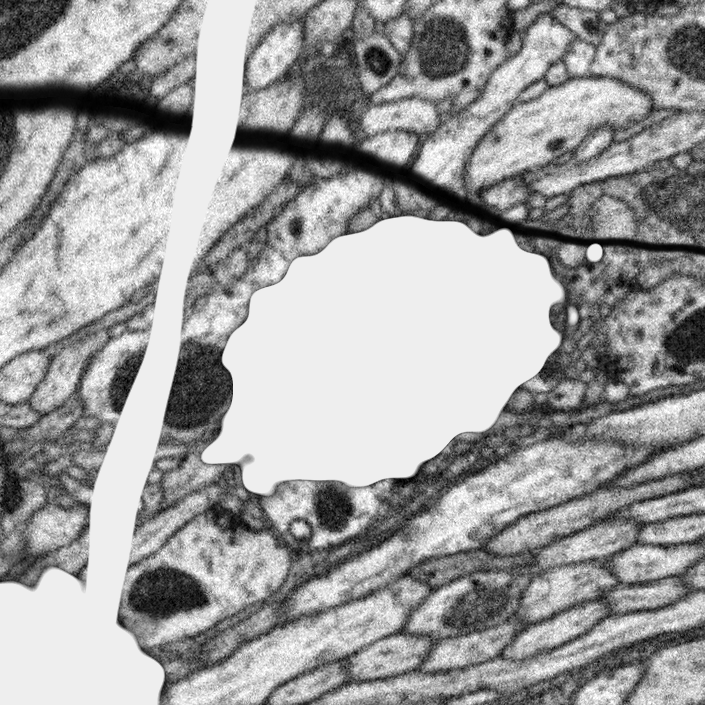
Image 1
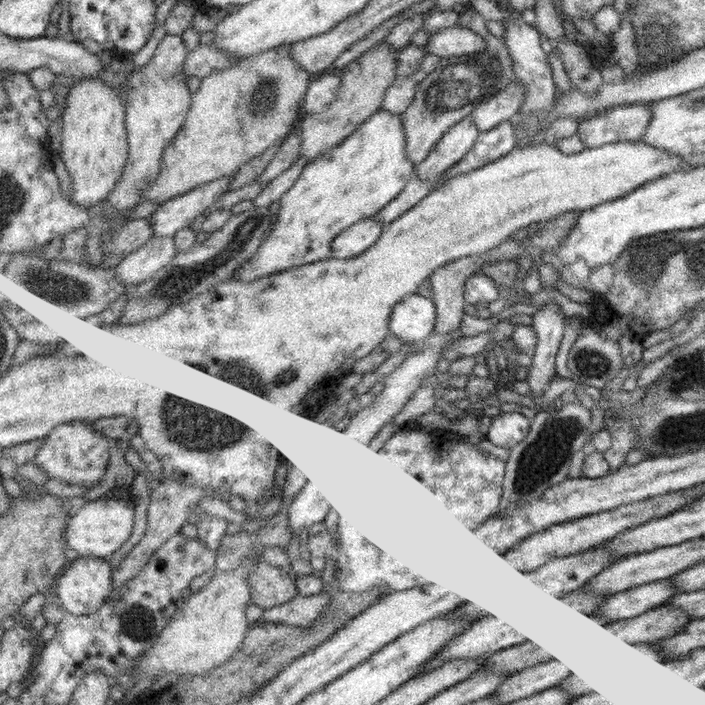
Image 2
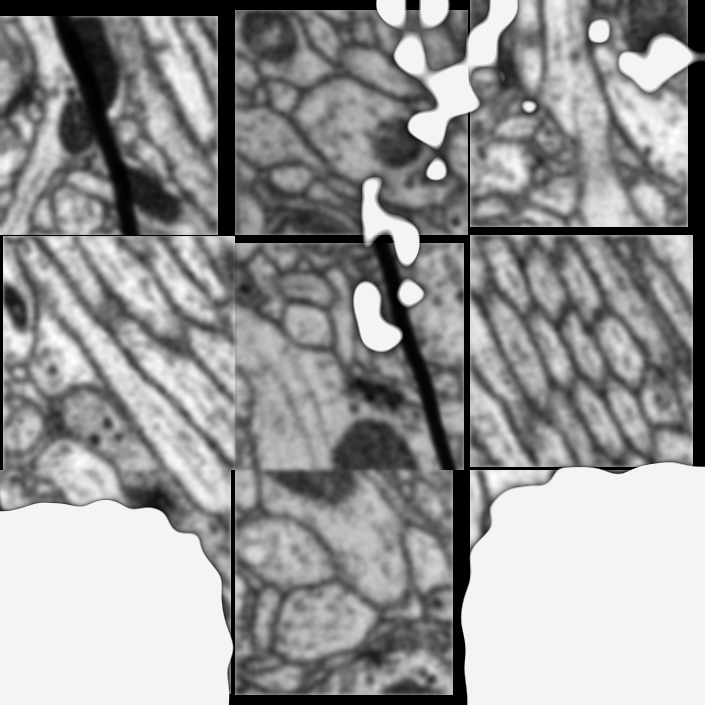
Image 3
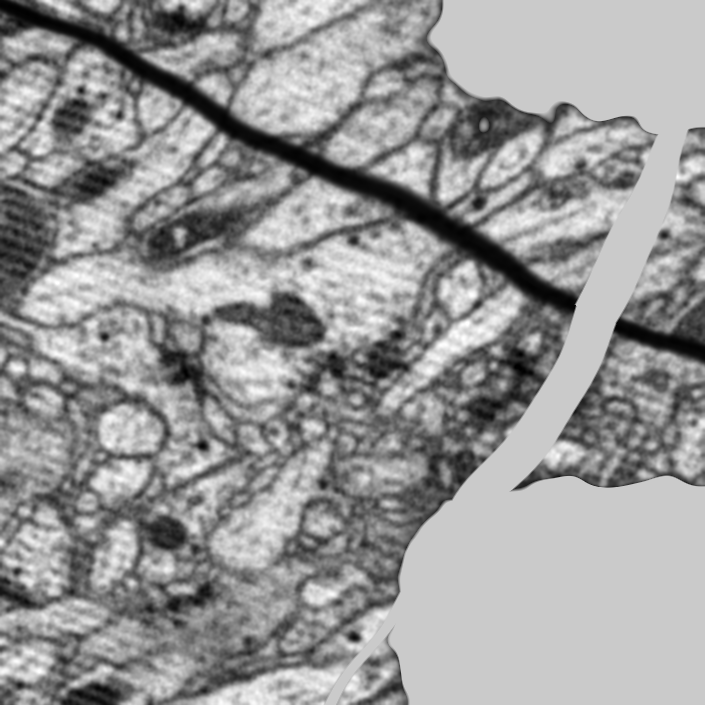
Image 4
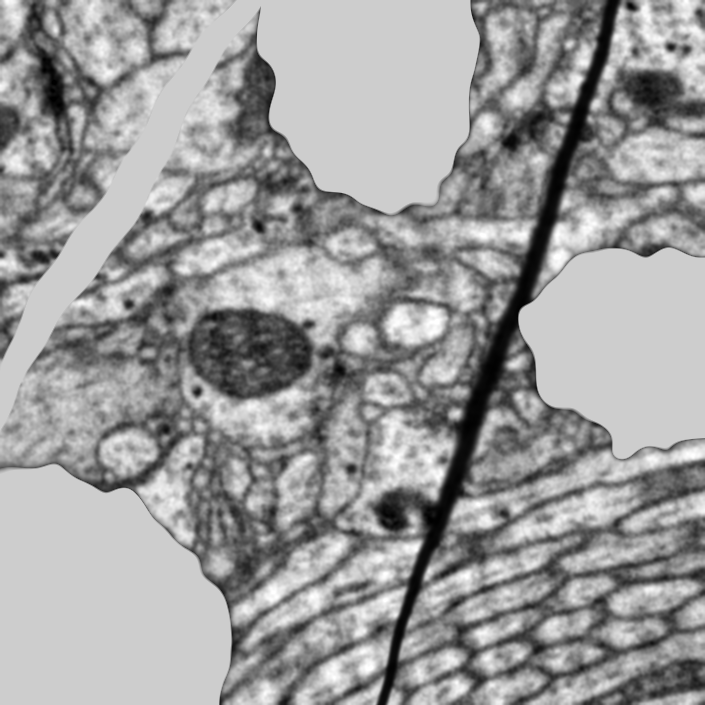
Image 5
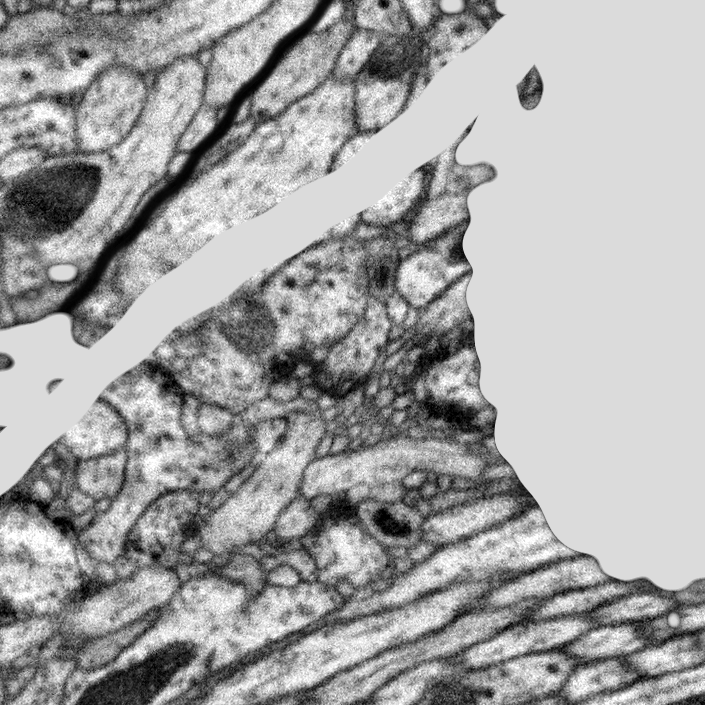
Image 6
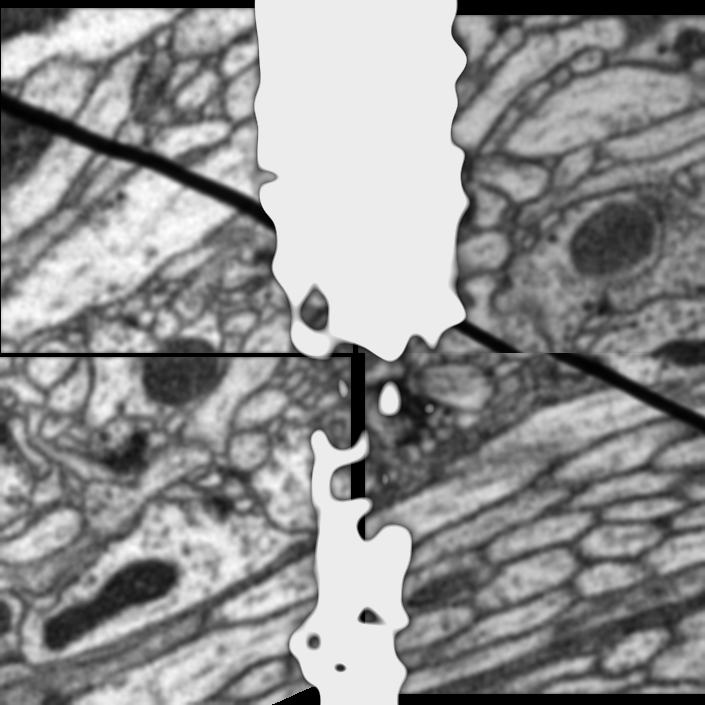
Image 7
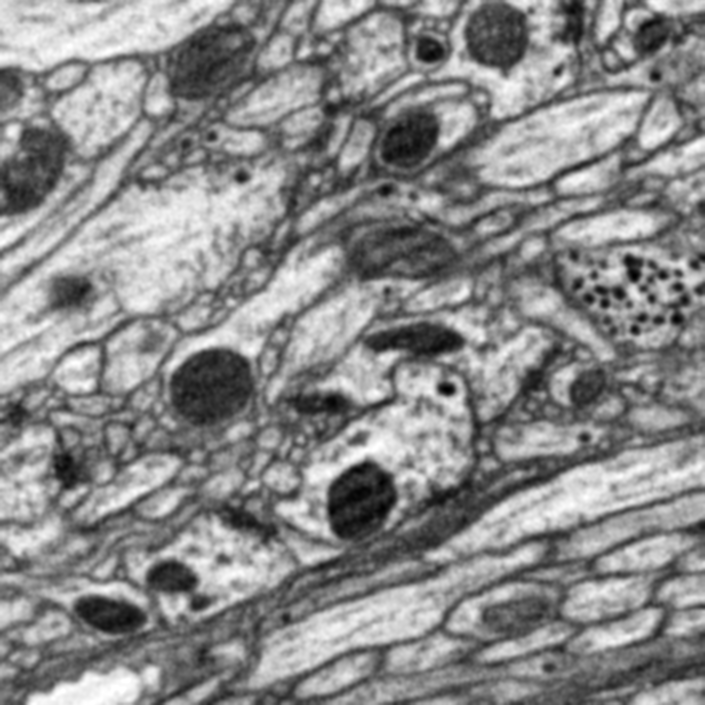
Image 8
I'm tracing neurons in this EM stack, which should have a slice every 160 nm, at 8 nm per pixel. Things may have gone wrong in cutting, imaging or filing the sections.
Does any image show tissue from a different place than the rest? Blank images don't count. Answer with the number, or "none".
none

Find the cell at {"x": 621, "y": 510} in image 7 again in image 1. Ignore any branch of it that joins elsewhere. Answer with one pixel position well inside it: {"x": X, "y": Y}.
{"x": 683, "y": 530}

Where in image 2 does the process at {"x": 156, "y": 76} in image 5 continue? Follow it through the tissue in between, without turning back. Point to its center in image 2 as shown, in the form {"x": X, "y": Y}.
{"x": 238, "y": 113}

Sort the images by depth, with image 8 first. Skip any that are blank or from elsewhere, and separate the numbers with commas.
8, 1, 7, 6, 4, 2, 3, 5

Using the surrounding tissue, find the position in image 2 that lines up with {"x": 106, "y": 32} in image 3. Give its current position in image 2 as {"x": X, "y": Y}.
{"x": 701, "y": 445}

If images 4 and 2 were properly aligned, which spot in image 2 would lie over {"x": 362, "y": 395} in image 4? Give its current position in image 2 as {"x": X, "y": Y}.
{"x": 342, "y": 416}

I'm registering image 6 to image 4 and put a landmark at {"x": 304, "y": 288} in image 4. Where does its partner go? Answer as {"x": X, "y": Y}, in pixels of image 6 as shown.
{"x": 278, "y": 300}

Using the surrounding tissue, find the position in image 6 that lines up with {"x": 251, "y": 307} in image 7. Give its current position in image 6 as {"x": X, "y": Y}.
{"x": 293, "y": 387}

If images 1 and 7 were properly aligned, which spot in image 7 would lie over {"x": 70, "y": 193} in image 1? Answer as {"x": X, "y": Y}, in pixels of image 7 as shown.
{"x": 94, "y": 186}

